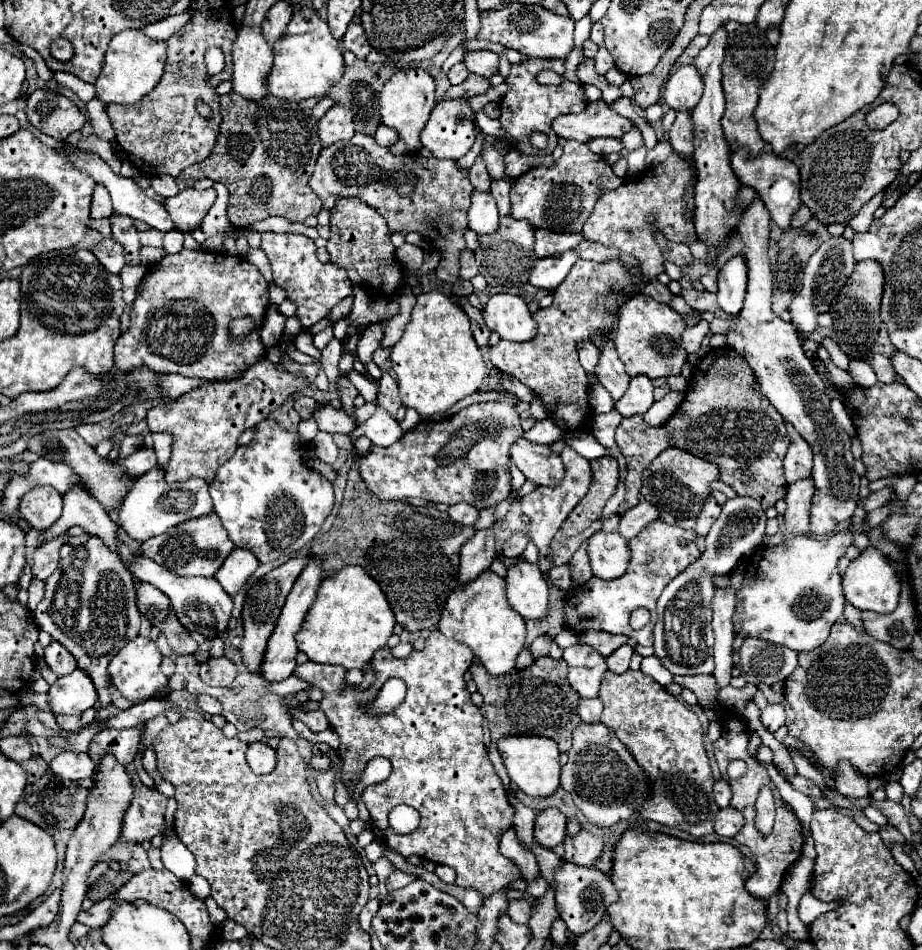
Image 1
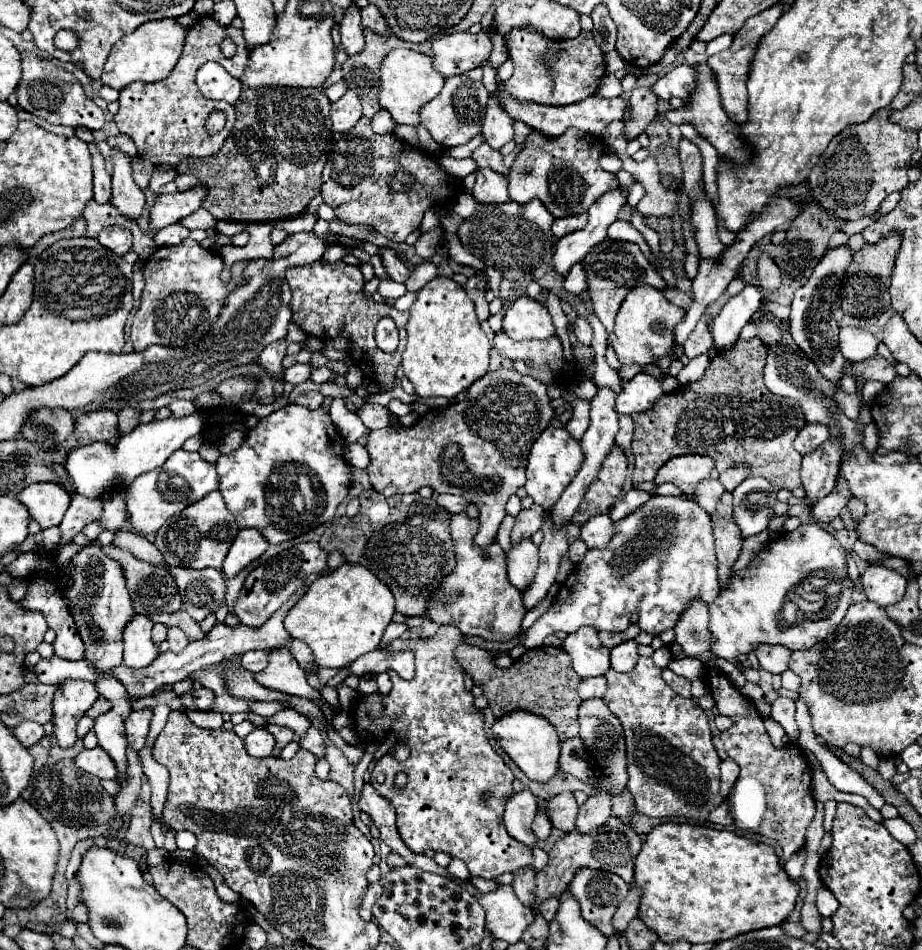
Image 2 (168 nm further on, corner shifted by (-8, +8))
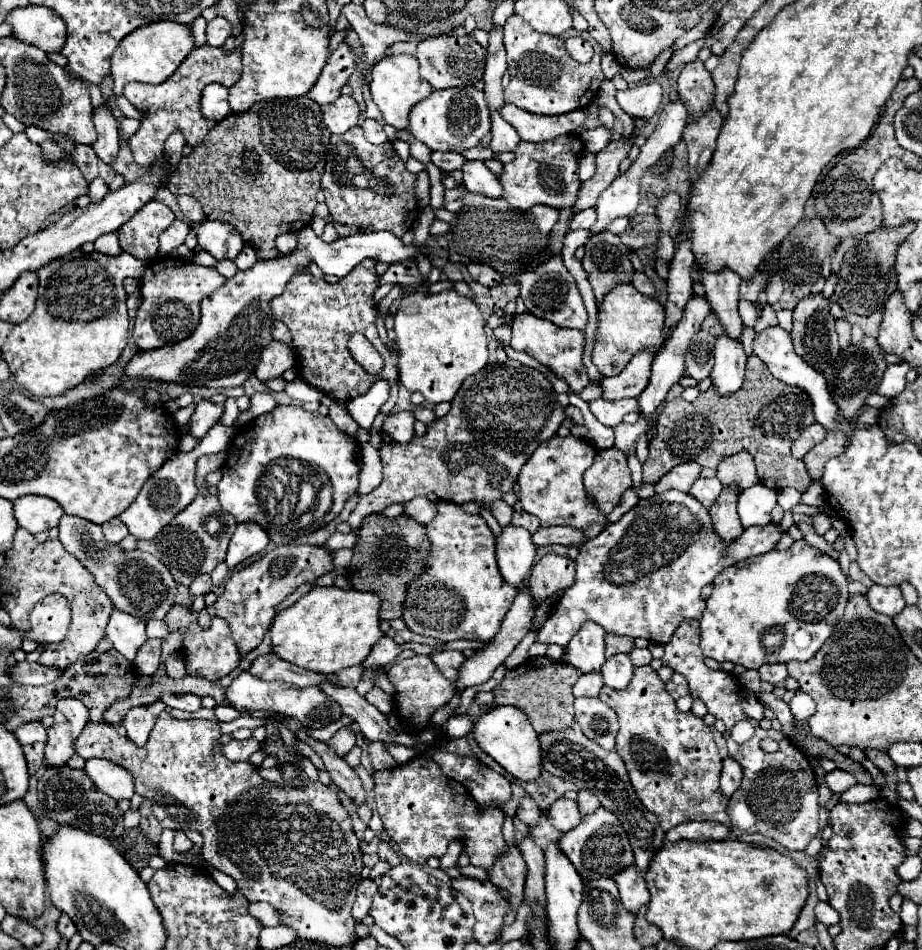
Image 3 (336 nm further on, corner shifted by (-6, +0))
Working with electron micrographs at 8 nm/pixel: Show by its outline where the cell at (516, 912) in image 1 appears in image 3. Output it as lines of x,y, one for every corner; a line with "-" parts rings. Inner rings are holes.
517,846
505,848
505,852
499,856
499,860
495,860
493,870
489,872
489,880
495,886
505,888
510,894
509,904
512,910
504,918
505,925
511,925
515,921
519,902
523,902
525,876
527,876
527,866

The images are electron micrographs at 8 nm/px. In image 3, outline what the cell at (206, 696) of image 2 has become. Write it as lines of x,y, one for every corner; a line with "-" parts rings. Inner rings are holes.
163,692
161,700
171,706
171,708
179,708
179,710
187,710
187,712
195,712
201,708
201,696
195,694
175,694
175,692

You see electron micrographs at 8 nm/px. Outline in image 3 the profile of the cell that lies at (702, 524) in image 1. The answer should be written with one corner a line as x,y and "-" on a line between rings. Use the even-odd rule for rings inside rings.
699,476
699,478
695,480
695,484
691,486
689,494
695,496
705,508
711,508
711,504
717,500
721,488
723,488
723,486
721,486
721,482
719,482
717,476
713,476
713,478
703,478
703,476

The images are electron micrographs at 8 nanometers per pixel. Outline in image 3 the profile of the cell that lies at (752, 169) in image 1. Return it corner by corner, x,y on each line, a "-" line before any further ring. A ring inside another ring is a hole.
697,58
687,62
679,74
679,98
687,104
689,116
699,116
703,110
713,106
713,80
711,74
705,70
703,62

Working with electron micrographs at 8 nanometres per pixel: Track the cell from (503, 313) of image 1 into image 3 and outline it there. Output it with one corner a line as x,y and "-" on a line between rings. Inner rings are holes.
529,314
515,316
511,322
511,330
513,330
511,346
515,350
521,350
521,352
533,356
539,364
547,366
557,378
565,380
573,392
581,392
589,384
589,376
587,376
587,370
583,364
583,348
585,348
585,344
583,344
585,334
583,332
557,328
549,320
539,320

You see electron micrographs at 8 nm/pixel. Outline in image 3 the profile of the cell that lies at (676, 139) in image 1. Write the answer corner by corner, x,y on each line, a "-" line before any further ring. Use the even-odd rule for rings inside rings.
701,270
701,274
703,274
703,286
707,290
707,302
711,306
711,312
721,322
725,334
741,342
743,322
737,310
741,278
731,270
715,272
715,274

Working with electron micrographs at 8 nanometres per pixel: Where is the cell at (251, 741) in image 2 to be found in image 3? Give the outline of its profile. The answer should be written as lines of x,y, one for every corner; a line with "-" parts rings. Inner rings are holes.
253,738
247,740
231,740
229,744
223,746
223,756
227,756
233,762
245,762
253,752
259,750
259,742

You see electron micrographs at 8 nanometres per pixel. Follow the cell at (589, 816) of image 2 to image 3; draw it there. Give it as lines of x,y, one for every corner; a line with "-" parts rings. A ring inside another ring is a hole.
579,790
577,792
577,804
579,804
581,814
591,814
601,806
601,802
589,790

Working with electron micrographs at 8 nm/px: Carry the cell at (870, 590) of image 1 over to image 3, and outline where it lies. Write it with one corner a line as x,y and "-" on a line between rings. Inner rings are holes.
871,586
867,592
867,600
875,612
897,616
905,608
903,594
897,586

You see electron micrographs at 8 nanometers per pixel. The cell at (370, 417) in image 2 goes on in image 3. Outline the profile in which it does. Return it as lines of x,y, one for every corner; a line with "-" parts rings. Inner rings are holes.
393,412
385,418
383,430
397,442
409,442
413,438
413,412

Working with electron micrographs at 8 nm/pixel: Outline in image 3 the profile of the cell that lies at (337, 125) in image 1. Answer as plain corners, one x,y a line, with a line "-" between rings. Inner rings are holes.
339,96
323,110
323,122
333,134
345,134
349,128
357,124
359,116
361,108
353,100
353,96

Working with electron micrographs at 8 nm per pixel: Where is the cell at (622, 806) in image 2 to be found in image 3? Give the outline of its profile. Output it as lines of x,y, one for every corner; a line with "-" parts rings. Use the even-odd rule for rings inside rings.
577,722
571,728
565,728
563,732
545,732
539,736
541,736
539,740
541,740
543,768
547,772
551,772
553,776
573,782
577,788
587,788
587,790
595,792
595,796
601,800
601,804
607,810
615,812
617,818
621,820
621,824
629,836
633,854
635,854
635,866
639,868
639,872
647,872
649,862
665,844
665,832
663,832
657,816
647,812
647,808
637,798
637,794
629,782
621,756
615,750
599,748
599,744
595,744
595,740
585,738
585,734
581,732

